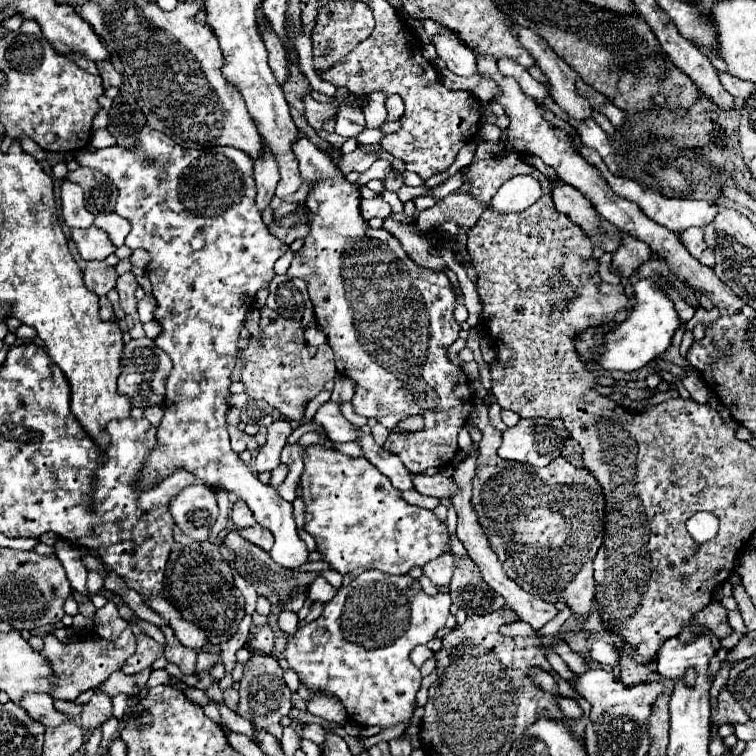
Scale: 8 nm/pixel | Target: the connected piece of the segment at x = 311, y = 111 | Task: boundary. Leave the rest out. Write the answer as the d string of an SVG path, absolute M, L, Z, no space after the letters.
M306 95L306 97L304 97L304 117L306 117L308 125L310 125L310 127L314 127L316 131L318 131L318 129L322 129L324 121L326 121L326 119L330 119L334 113L336 113L336 107L334 107L332 103L324 105L324 103L314 101L310 95Z

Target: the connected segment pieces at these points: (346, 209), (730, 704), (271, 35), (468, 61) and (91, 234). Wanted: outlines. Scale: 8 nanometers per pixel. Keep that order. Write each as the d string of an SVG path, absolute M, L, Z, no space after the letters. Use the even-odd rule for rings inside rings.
M300 137L298 143L294 143L294 153L300 161L302 177L306 181L310 181L310 177L320 179L306 199L306 205L312 213L310 233L304 241L304 247L294 255L288 275L306 281L316 321L326 333L328 345L336 355L338 373L356 383L356 393L352 399L356 413L362 417L374 417L390 431L384 449L396 453L410 473L422 473L428 467L442 467L456 455L456 435L472 409L468 377L446 357L448 347L458 339L460 333L460 325L454 319L456 297L450 281L446 273L434 273L416 265L410 257L406 257L400 241L394 235L390 235L386 229L372 229L362 219L358 209L360 191L344 179L328 153L320 151L306 137ZM412 415L420 415L424 419L424 429L414 433L398 431L398 423Z
M724 689L718 695L718 709L712 711L712 721L716 725L724 725L724 723L746 723L750 717L746 715L746 711L742 709L742 705L728 693L728 689Z
M266 19L260 21L258 25L260 29L260 35L264 39L264 45L268 49L268 63L270 63L270 69L274 71L278 83L284 83L286 77L288 77L288 61L286 61L286 49L282 45L282 41L278 39L278 35L274 33L274 29L270 27L270 23Z
M450 31L434 35L434 47L438 51L438 57L446 63L446 67L460 75L460 77L470 77L476 73L476 57L470 49L466 49L458 37Z
M88 227L88 229L72 229L72 239L86 261L94 259L106 259L110 253L116 251L114 243L108 239L108 233L98 229L98 227Z

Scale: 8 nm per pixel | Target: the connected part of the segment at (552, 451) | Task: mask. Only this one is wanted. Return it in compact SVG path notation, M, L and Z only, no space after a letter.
M544 417L520 419L518 425L502 433L498 455L502 459L546 467L560 455L560 447L568 437L562 421L550 421Z

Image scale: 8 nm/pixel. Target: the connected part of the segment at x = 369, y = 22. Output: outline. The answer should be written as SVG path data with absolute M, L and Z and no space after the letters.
M332 1L320 9L312 43L314 43L314 67L318 71L326 71L330 65L340 61L348 51L352 51L358 43L364 41L374 29L374 15L364 3L354 1Z

